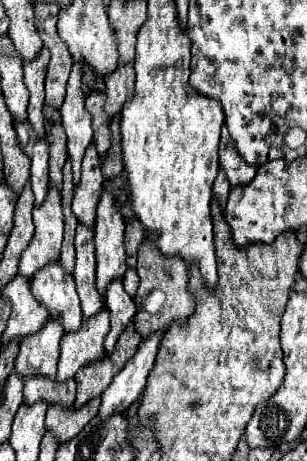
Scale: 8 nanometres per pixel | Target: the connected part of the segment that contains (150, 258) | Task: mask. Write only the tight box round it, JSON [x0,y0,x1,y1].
[134,239,194,341]

